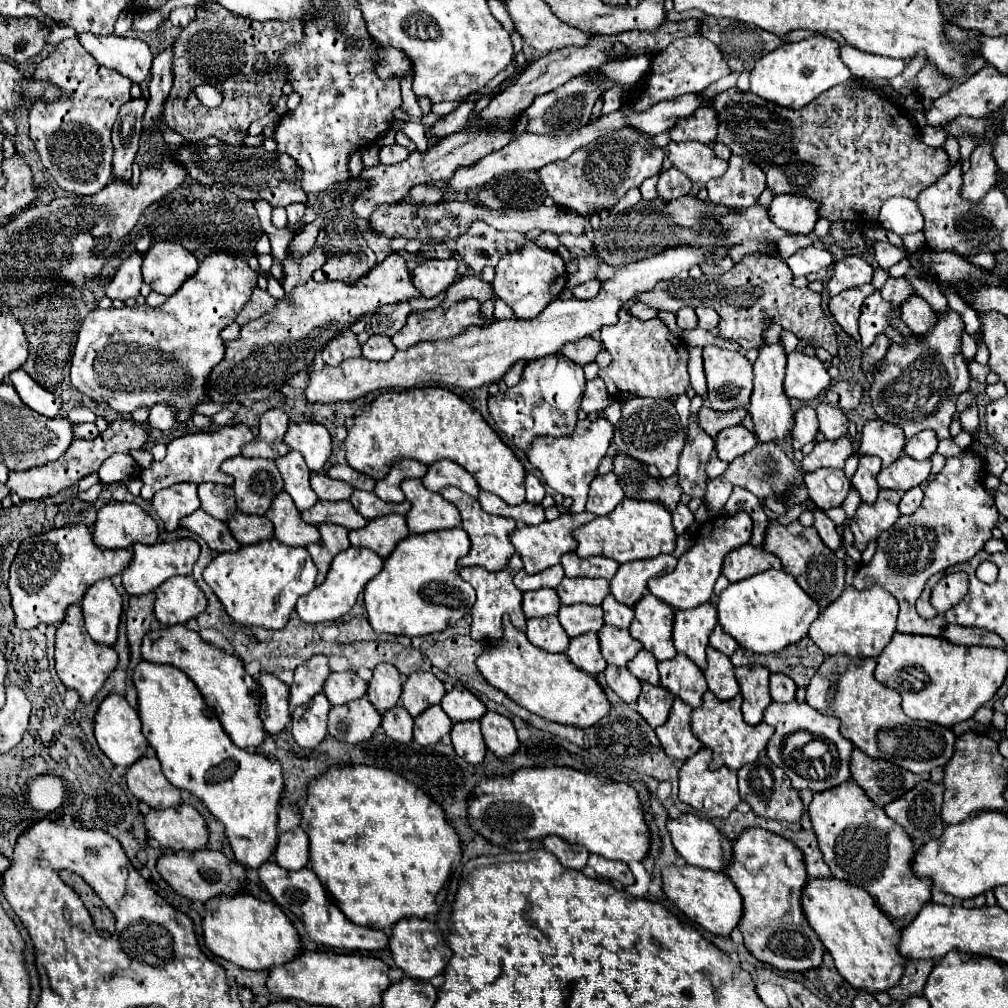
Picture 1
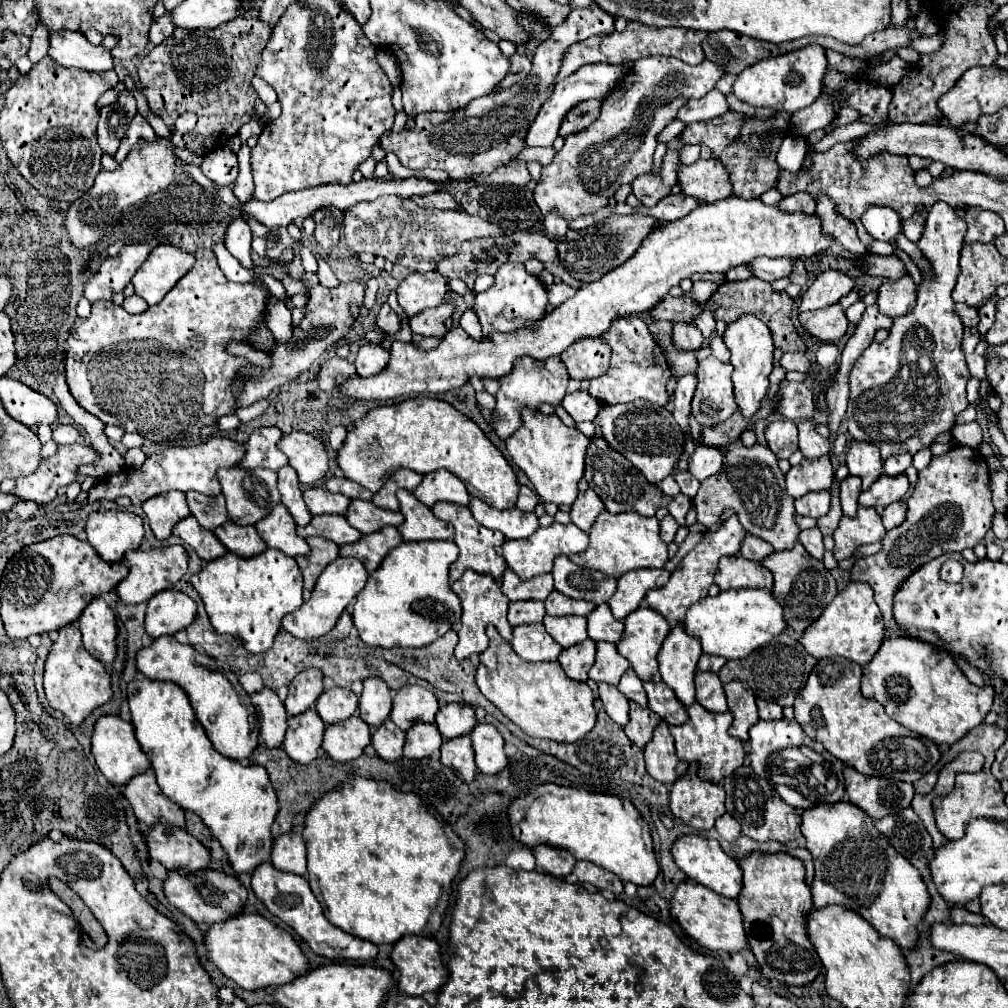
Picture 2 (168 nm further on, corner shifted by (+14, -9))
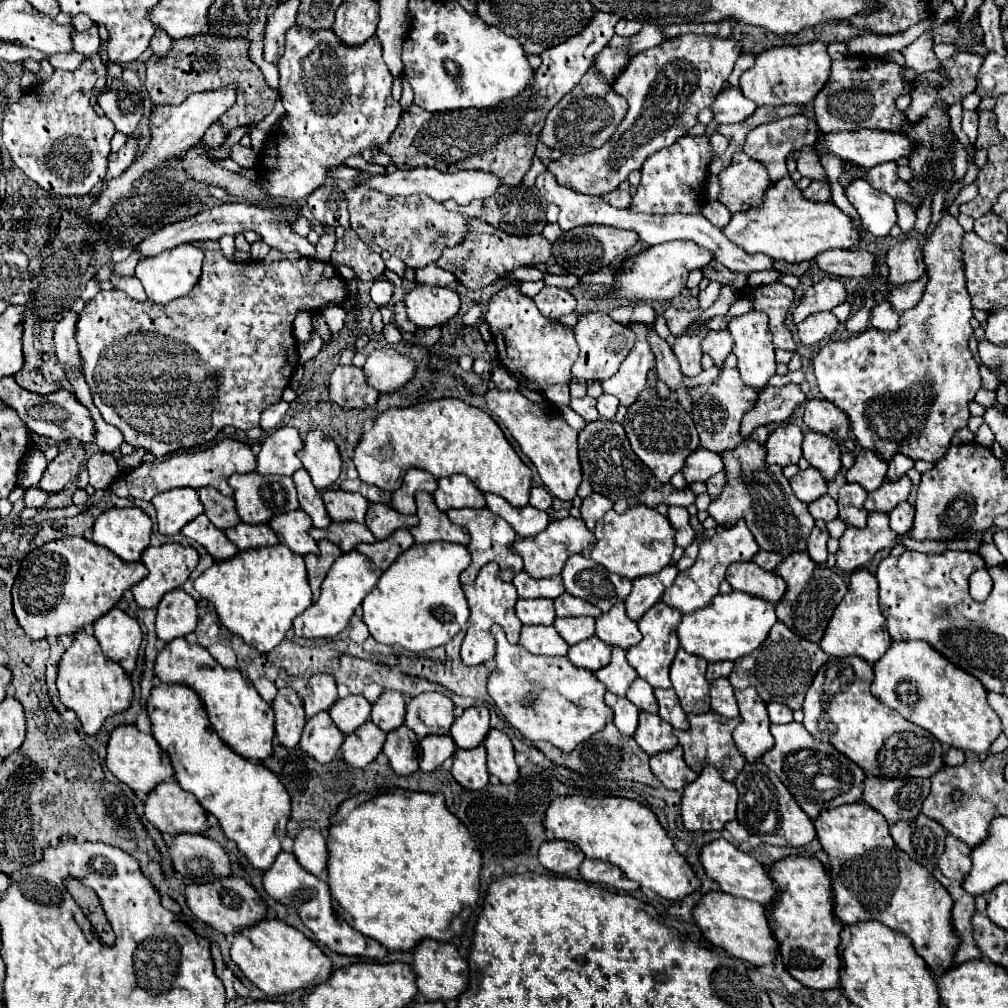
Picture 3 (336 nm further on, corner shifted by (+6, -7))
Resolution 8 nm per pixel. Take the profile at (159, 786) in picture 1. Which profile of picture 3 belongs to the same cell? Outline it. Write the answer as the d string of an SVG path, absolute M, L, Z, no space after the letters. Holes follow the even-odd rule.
M164 782L156 786L148 794L144 814L156 830L170 836L178 836L184 832L204 834L210 828L206 810L198 804L194 794L182 790L178 782Z

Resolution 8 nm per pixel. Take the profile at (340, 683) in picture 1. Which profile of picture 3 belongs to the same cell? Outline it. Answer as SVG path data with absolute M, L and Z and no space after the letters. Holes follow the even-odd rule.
M348 696L340 698L330 708L330 716L344 734L350 734L370 720L370 708L372 706L364 696Z

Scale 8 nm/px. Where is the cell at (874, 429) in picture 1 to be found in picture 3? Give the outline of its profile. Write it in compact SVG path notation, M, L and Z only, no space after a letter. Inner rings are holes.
M860 450L854 466L846 472L846 482L856 482L868 492L874 492L886 480L888 464L870 450Z

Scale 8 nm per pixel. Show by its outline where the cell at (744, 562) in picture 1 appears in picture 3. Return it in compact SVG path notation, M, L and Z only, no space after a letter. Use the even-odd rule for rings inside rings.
M754 562L730 564L726 570L726 580L734 590L764 598L772 604L776 604L786 592L786 582L776 572L762 570Z

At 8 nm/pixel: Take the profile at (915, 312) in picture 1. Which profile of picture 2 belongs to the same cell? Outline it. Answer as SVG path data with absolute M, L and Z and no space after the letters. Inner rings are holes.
M910 276L900 280L890 280L880 286L878 290L878 310L888 318L898 318L914 308L916 300L916 286Z

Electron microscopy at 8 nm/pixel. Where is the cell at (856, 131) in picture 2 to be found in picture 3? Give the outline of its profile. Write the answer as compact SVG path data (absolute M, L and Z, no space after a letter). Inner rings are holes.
M796 152L796 164L798 164L800 174L810 176L812 180L826 178L826 172L824 172L824 168L820 164L820 158L814 152Z

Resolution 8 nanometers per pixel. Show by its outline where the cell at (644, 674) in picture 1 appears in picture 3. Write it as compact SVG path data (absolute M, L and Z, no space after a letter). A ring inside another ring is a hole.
M642 678L634 680L634 684L630 686L626 698L638 706L640 710L646 710L646 712L658 712L658 702L654 698L654 690L650 688L650 684L646 684Z

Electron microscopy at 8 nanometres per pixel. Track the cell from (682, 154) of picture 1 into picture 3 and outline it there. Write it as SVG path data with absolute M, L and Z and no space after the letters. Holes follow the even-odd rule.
M744 152L734 156L732 164L720 174L720 182L720 202L730 212L738 212L742 206L756 206L770 188L766 166Z

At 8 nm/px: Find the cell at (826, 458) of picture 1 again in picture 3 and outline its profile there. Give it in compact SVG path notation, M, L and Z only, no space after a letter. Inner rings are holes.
M808 468L808 470L802 470L796 476L792 476L790 486L792 486L792 492L796 494L798 500L810 504L810 502L814 502L826 494L828 484L818 470Z

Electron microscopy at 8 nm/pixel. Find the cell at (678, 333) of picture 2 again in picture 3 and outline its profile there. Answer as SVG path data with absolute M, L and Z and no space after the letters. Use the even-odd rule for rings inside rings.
M708 332L702 342L702 350L714 360L714 364L718 364L718 368L722 368L726 356L732 354L730 332Z

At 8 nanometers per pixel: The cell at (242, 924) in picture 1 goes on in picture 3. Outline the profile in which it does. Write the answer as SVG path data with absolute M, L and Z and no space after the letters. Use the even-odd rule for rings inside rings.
M262 920L236 934L230 956L234 964L240 966L244 976L268 996L290 994L294 990L312 990L320 982L326 982L332 974L332 960L300 930L280 920Z

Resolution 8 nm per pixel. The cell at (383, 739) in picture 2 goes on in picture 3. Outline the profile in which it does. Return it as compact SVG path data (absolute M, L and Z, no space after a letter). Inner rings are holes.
M400 726L386 736L384 754L392 766L392 770L400 776L410 776L420 772L418 766L418 736L408 728Z

